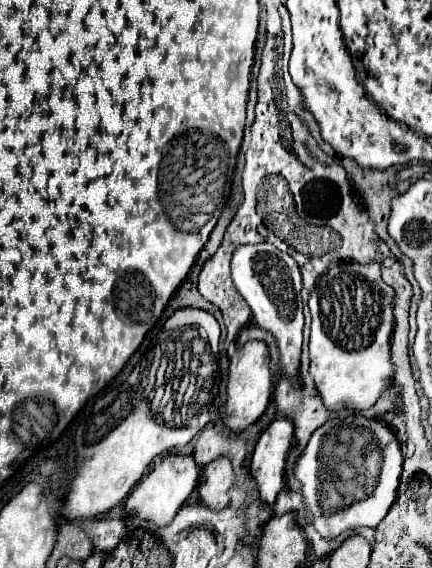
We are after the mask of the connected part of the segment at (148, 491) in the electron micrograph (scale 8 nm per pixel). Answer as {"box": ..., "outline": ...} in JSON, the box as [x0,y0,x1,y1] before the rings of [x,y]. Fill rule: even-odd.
{"box":[125,455,199,527],"outline":[[[165,455],[145,473],[145,477],[135,485],[133,493],[125,499],[125,511],[129,515],[137,515],[139,519],[153,521],[157,527],[163,527],[173,521],[181,505],[187,501],[187,497],[193,493],[199,477],[199,465],[193,457],[183,455]]]}

